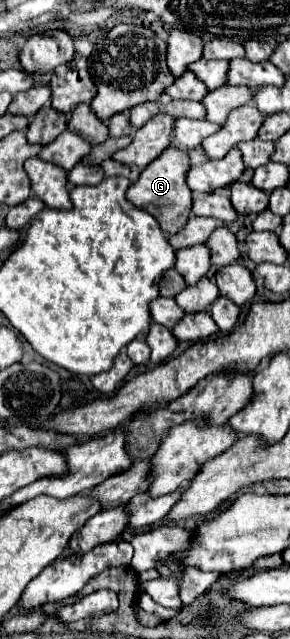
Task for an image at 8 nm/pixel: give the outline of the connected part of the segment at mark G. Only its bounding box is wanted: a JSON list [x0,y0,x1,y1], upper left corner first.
[126,147,192,235]

